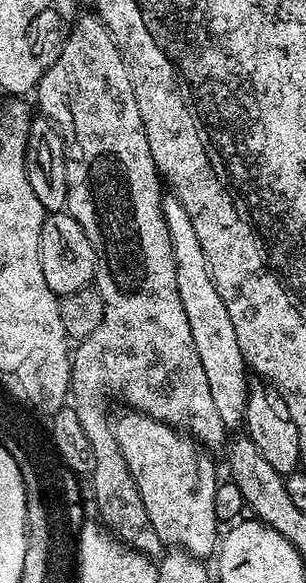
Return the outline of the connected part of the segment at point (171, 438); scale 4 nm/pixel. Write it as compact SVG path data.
M126 412L122 419L113 423L114 435L118 441L120 452L124 456L124 460L128 464L128 472L134 477L136 488L140 492L140 496L144 500L144 512L148 512L148 520L150 521L150 529L153 537L157 541L165 544L170 548L177 548L188 552L193 558L201 558L203 560L209 559L215 553L216 547L220 542L220 523L216 516L216 488L220 481L220 475L214 471L214 462L209 458L207 447L197 443L189 434L175 430L173 426L169 426L166 422L157 422L155 418L149 418L147 414L139 414L137 412Z

